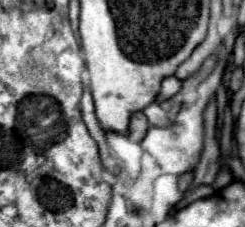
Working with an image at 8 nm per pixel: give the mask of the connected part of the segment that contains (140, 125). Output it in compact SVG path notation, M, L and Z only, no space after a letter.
M137 112L137 114L133 114L133 118L131 118L131 122L129 122L129 132L127 132L125 136L127 136L131 142L141 142L143 136L145 136L145 132L147 132L147 128L149 128L147 118L143 116L143 112Z

